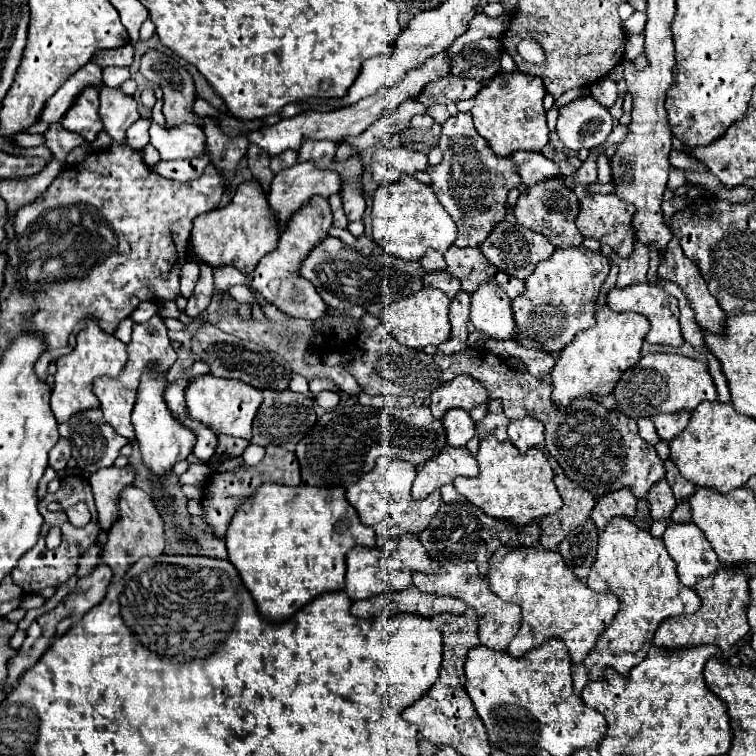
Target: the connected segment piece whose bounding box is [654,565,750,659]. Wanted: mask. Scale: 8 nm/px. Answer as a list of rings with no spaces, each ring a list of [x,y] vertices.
[[[720,567],[712,577],[706,577],[696,585],[696,593],[702,599],[700,611],[694,615],[684,615],[684,617],[670,617],[666,619],[656,635],[654,635],[654,645],[674,651],[680,647],[698,647],[704,643],[718,645],[722,655],[728,659],[738,653],[736,643],[750,631],[748,621],[746,621],[746,611],[748,611],[748,575],[742,567]]]

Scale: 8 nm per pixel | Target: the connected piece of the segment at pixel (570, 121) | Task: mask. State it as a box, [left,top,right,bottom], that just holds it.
[556,97,612,151]

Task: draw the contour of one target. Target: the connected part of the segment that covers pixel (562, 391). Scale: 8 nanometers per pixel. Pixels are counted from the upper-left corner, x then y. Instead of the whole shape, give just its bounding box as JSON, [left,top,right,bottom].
[552,305,650,407]

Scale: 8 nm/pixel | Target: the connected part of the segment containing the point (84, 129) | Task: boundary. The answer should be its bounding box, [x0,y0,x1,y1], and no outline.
[62,87,102,143]

